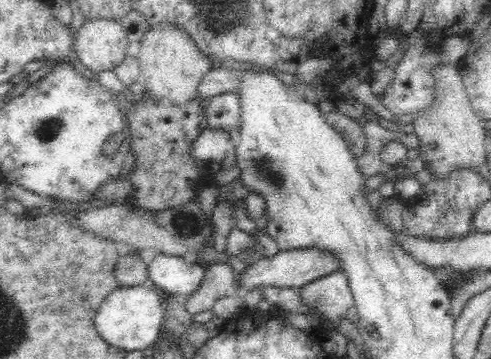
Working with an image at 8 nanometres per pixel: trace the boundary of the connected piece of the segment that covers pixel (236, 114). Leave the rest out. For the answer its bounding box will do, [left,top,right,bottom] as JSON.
[206,93,241,138]

